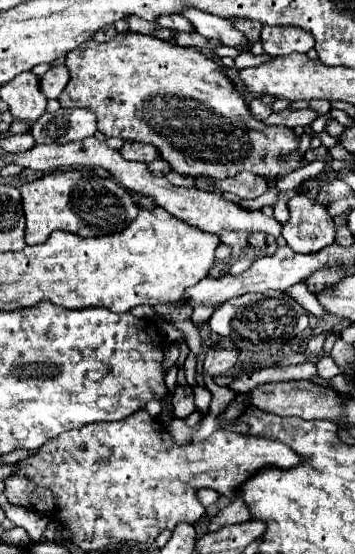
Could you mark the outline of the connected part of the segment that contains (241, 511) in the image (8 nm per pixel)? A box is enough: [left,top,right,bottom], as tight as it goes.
[208,495,250,531]

